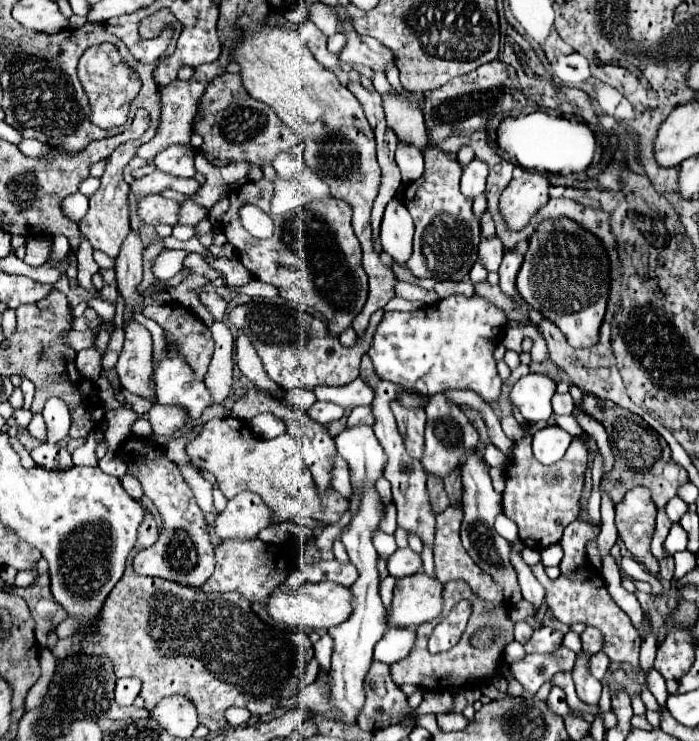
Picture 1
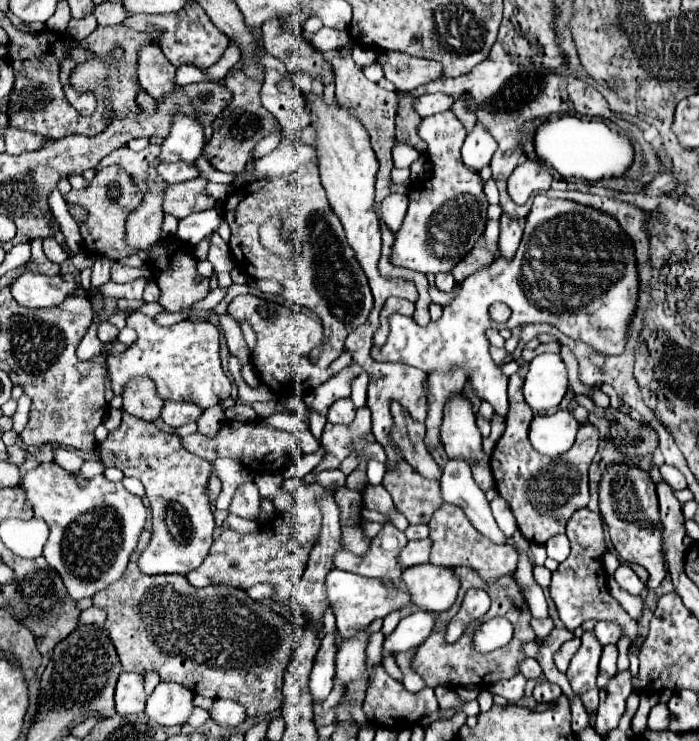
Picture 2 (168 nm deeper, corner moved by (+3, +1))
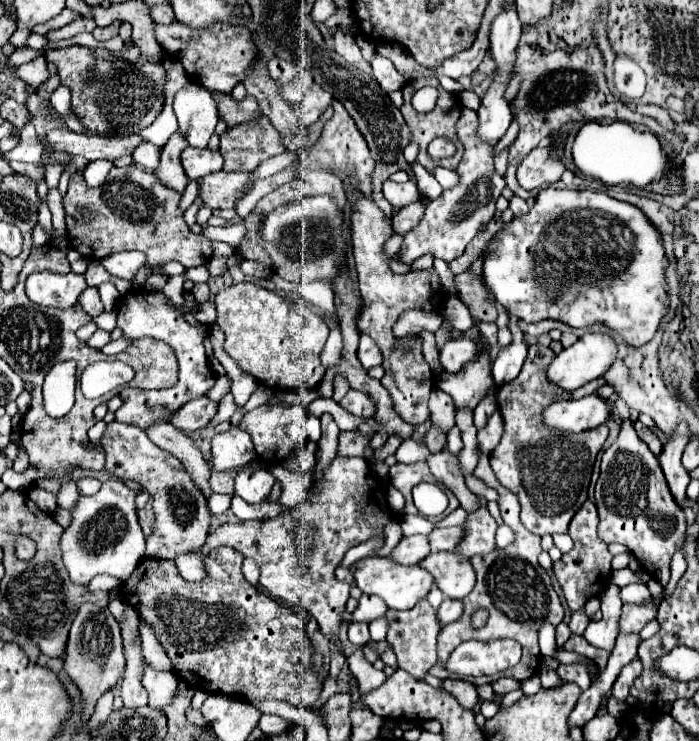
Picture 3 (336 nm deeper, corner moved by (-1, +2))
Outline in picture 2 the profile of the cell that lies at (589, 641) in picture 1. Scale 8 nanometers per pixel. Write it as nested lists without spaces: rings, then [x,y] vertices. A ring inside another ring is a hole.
[[[598,621],[594,627],[594,635],[596,635],[600,645],[610,645],[610,643],[616,643],[622,633],[620,633],[620,627],[616,623]]]

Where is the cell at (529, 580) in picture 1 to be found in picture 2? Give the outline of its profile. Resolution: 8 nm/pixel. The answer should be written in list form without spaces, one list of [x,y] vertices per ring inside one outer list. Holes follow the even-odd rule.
[[[456,459],[456,461],[446,463],[444,473],[440,477],[440,489],[442,489],[444,503],[462,507],[466,517],[470,519],[470,523],[484,537],[488,537],[496,545],[506,543],[508,537],[498,529],[498,525],[490,513],[490,503],[488,503],[484,491],[474,481],[472,471],[464,461]]]

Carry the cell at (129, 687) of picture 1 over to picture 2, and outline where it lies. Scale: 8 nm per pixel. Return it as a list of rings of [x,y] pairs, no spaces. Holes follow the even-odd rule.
[[[120,673],[118,685],[116,685],[116,711],[120,715],[132,715],[144,711],[144,677],[140,673]]]

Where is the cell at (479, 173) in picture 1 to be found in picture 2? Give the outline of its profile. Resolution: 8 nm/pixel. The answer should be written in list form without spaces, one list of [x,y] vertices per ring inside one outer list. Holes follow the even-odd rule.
[[[476,123],[474,131],[468,133],[468,137],[462,145],[462,161],[468,169],[480,173],[484,167],[490,165],[496,147],[498,145],[492,139],[492,135],[480,123]]]

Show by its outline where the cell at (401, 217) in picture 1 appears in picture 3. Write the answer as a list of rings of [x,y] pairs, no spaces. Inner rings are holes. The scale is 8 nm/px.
[[[384,180],[382,182],[382,192],[384,192],[386,200],[394,206],[406,206],[406,204],[418,200],[418,188],[416,188],[414,182],[396,184],[392,180]]]

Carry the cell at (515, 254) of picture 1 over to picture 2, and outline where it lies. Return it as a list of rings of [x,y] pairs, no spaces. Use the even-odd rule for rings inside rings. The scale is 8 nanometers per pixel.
[[[502,215],[500,217],[500,239],[498,239],[498,251],[500,257],[514,257],[520,239],[522,239],[522,221],[514,221],[510,215]]]

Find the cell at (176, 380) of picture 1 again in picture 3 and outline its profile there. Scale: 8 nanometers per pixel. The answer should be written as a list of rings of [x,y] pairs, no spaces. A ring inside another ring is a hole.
[[[130,290],[126,296],[120,298],[120,304],[116,308],[118,318],[116,326],[122,330],[122,338],[134,340],[134,338],[158,338],[168,342],[178,358],[180,366],[180,378],[172,388],[166,390],[140,390],[140,388],[124,388],[120,392],[120,398],[124,404],[116,410],[116,420],[134,424],[142,430],[154,426],[154,422],[170,422],[170,416],[182,408],[188,400],[194,400],[198,396],[206,396],[208,390],[214,386],[216,376],[208,366],[206,350],[204,350],[204,336],[206,330],[202,330],[196,324],[190,324],[184,320],[184,316],[170,306],[170,298],[162,292],[148,292],[148,290]]]

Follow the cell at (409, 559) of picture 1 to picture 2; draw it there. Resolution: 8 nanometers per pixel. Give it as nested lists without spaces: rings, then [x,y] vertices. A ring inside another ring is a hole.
[[[422,539],[422,541],[408,541],[408,545],[402,549],[402,553],[398,555],[398,563],[402,565],[402,569],[406,567],[414,567],[420,563],[428,563],[428,555],[430,555],[430,539]]]

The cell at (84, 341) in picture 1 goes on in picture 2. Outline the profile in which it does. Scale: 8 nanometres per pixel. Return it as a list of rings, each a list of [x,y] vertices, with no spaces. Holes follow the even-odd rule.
[[[104,321],[104,323],[98,325],[98,337],[100,337],[100,341],[108,343],[108,341],[112,341],[112,339],[118,337],[118,329],[114,325],[110,325],[108,321]]]

